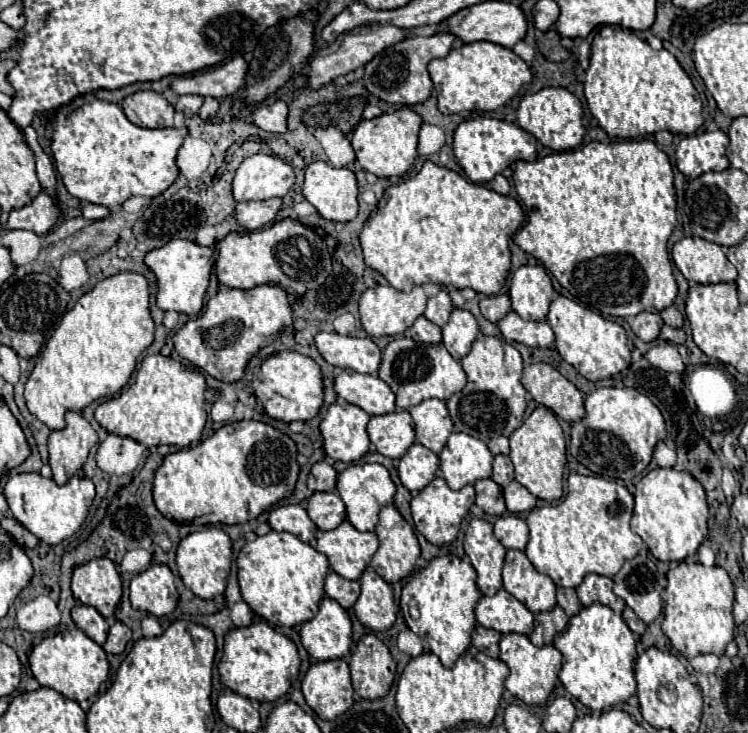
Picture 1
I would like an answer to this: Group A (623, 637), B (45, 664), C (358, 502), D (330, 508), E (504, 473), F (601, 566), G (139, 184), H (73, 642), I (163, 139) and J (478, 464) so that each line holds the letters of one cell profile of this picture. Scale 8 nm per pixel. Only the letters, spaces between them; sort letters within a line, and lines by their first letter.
A
B H
C
D
E
F
G I
J

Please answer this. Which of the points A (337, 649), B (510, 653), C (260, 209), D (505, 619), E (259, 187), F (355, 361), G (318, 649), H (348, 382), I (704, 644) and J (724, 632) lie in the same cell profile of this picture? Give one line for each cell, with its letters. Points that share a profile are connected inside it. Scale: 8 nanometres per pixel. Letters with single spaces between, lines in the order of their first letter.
A G
B
C
D
E
F
H
I J

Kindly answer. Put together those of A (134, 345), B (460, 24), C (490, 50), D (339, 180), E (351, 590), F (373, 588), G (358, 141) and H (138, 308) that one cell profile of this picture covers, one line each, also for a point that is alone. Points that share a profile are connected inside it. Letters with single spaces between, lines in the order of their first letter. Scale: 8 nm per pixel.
A H
B
C
D
E
F
G

